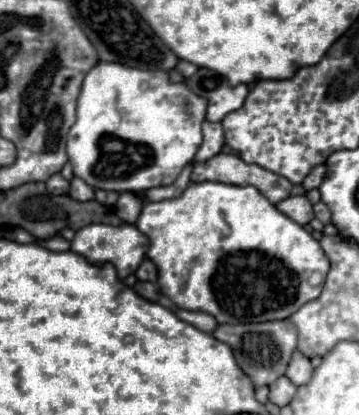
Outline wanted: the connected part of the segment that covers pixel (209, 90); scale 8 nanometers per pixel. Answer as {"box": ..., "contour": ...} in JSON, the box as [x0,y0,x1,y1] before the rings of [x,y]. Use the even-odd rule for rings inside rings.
{"box":[187,69,247,121],"contour":[[[199,69],[187,81],[195,95],[207,99],[207,121],[221,121],[227,113],[237,111],[247,97],[247,85],[231,87],[223,75],[211,69]]]}

